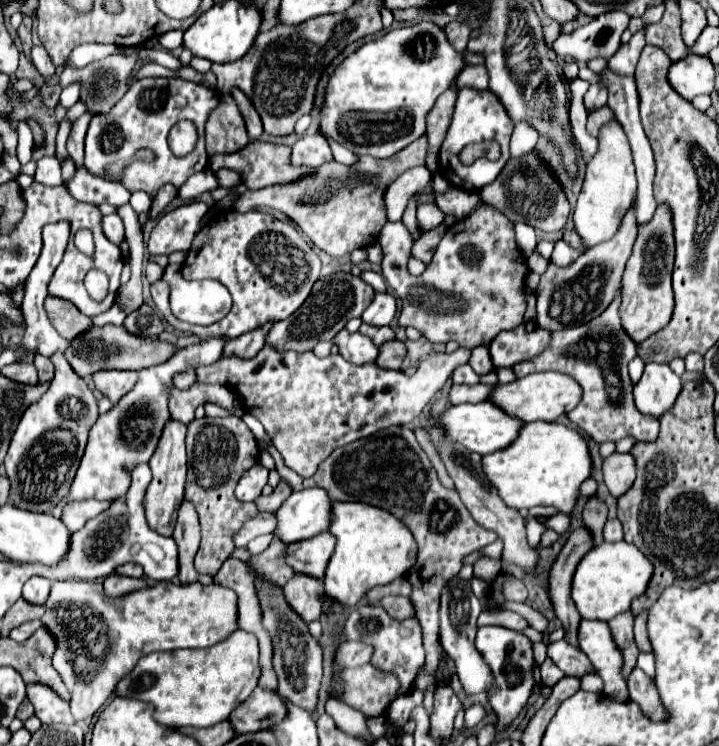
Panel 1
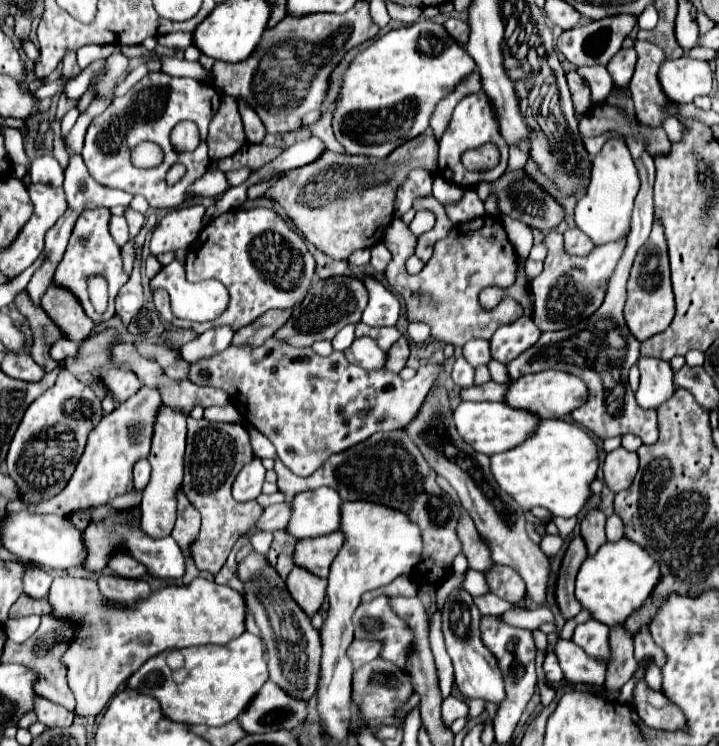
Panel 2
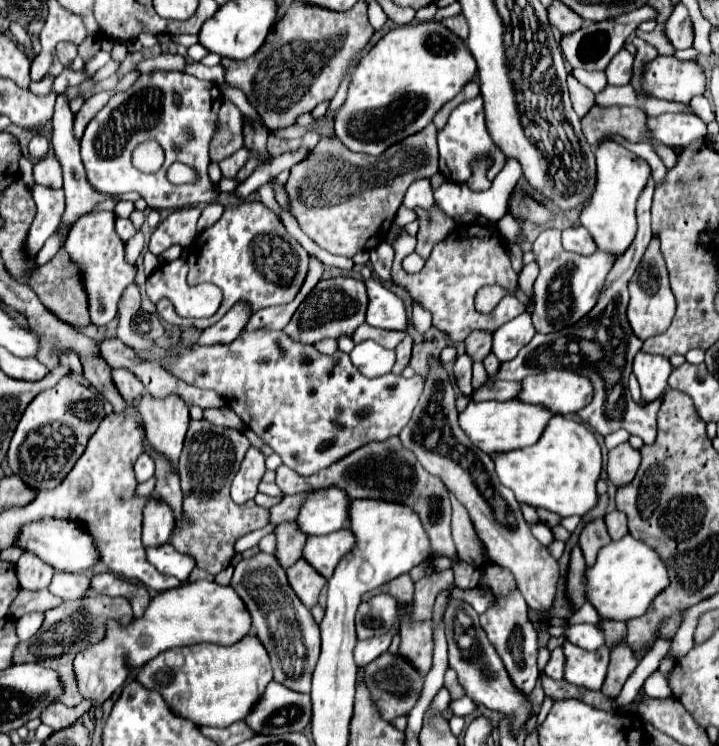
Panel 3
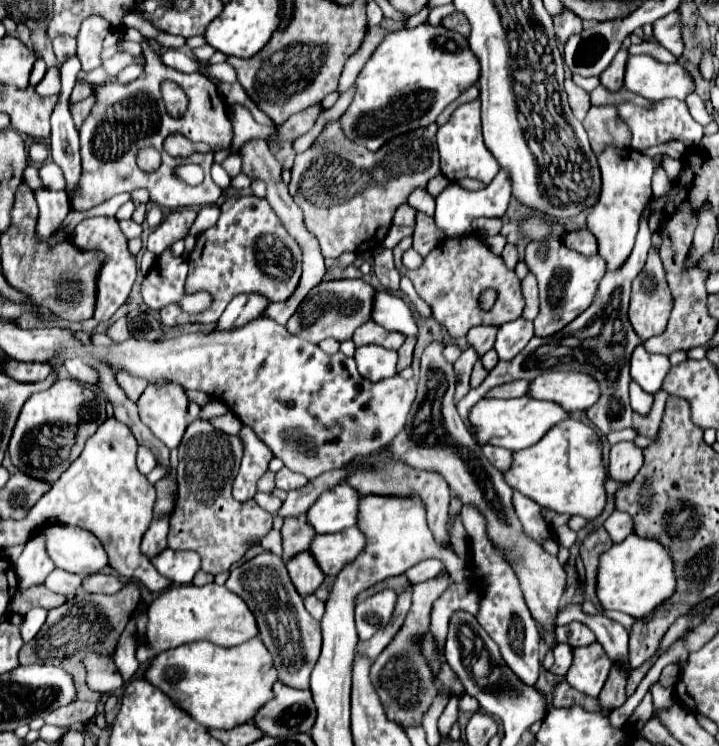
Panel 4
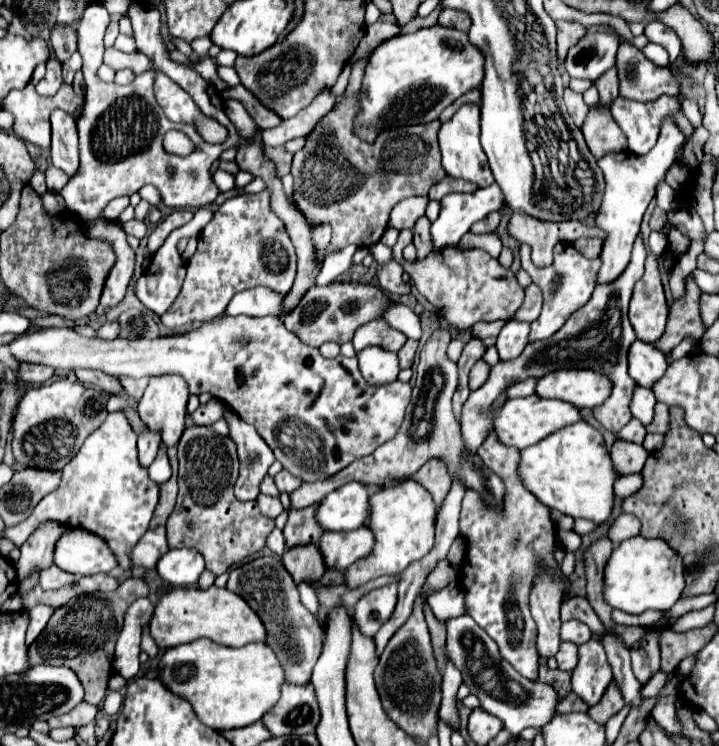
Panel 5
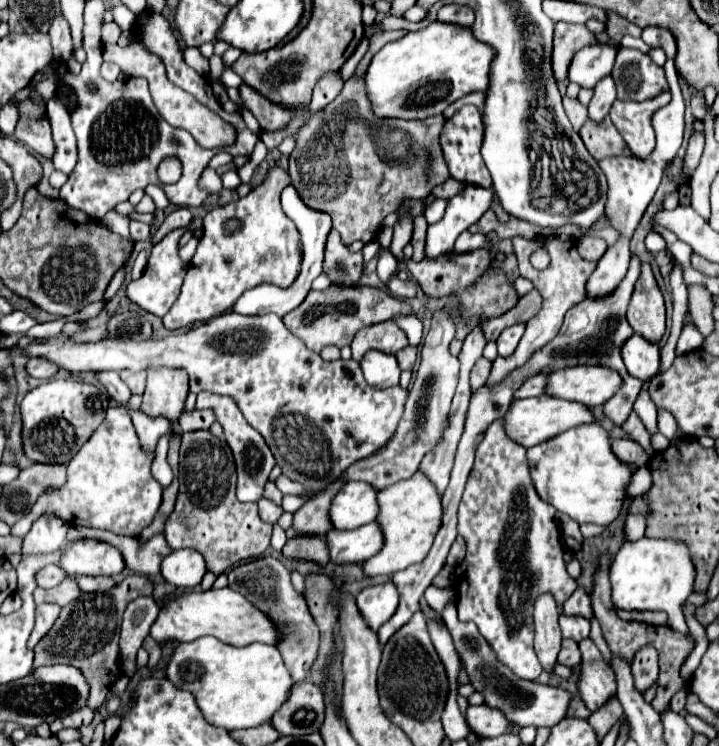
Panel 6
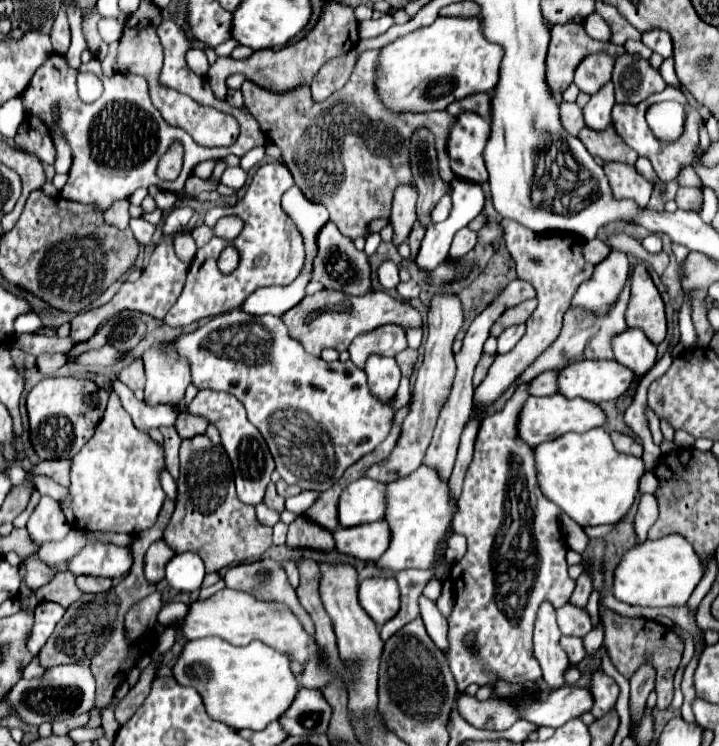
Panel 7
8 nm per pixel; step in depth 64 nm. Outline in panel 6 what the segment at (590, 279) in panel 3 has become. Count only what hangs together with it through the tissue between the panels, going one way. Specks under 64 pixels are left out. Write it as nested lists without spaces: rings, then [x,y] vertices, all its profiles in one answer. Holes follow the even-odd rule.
[[[514,238],[514,252],[516,252],[516,258],[518,258],[518,268],[520,268],[520,276],[532,280],[532,284],[540,290],[542,298],[544,298],[544,304],[542,304],[542,310],[526,322],[526,334],[524,338],[520,340],[516,352],[510,356],[510,358],[502,358],[498,356],[496,362],[492,364],[492,372],[490,372],[490,378],[488,378],[488,384],[496,384],[500,382],[512,368],[518,368],[520,364],[524,364],[524,360],[528,360],[530,352],[536,352],[536,348],[542,348],[544,344],[548,344],[548,340],[552,340],[556,336],[556,332],[560,330],[562,326],[562,320],[564,320],[564,314],[574,308],[576,304],[580,304],[584,298],[586,298],[586,282],[590,278],[590,274],[594,272],[596,268],[596,262],[588,262],[584,260],[578,252],[576,252],[576,244],[572,240],[552,240],[546,248],[550,252],[550,266],[546,270],[534,270],[532,264],[530,264],[530,258],[528,254],[532,254],[534,250],[538,248],[538,242],[532,242],[532,240],[526,240],[526,238]]]

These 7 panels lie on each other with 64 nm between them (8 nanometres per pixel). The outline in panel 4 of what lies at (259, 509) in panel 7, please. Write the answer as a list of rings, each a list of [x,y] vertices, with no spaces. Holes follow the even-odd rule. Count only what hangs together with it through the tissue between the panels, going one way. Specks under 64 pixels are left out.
[[[258,492],[258,494],[254,496],[254,500],[256,500],[264,510],[268,510],[268,512],[272,512],[272,514],[276,514],[276,508],[282,504],[282,500],[278,500],[278,498],[272,496],[272,494],[264,494],[264,492]]]

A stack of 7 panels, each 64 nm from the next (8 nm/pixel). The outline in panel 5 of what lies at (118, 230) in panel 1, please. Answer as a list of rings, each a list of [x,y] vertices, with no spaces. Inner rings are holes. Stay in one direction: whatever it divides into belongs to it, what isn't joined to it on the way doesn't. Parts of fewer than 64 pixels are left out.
[[[130,220],[130,222],[124,222],[122,228],[124,228],[124,232],[130,234],[130,236],[136,236],[136,238],[144,238],[144,236],[146,236],[146,224],[144,224],[144,222]]]

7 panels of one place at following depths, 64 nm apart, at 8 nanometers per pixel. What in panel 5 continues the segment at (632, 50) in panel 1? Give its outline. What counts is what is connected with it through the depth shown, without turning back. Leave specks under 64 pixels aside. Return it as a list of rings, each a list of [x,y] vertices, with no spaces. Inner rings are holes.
[[[612,66],[608,72],[604,72],[596,80],[596,86],[600,90],[600,104],[610,104],[618,96],[618,72],[616,72],[616,66]]]

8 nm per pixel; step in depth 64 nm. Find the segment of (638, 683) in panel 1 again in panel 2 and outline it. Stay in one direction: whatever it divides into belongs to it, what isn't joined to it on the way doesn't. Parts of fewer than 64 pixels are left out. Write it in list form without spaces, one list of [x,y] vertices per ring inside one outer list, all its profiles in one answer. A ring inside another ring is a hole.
[[[638,680],[634,686],[634,710],[644,720],[644,724],[658,728],[658,730],[678,730],[684,728],[684,716],[680,710],[666,700],[666,696],[658,690],[652,690],[646,680]]]

